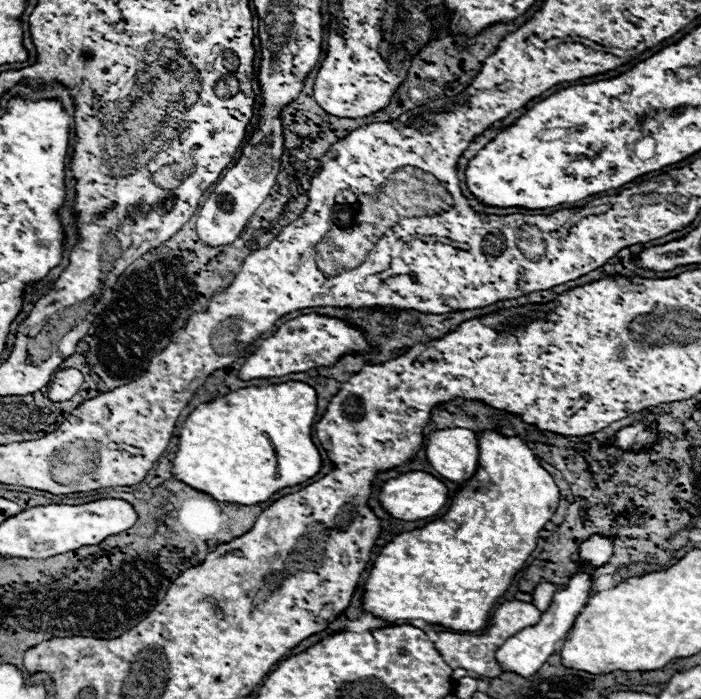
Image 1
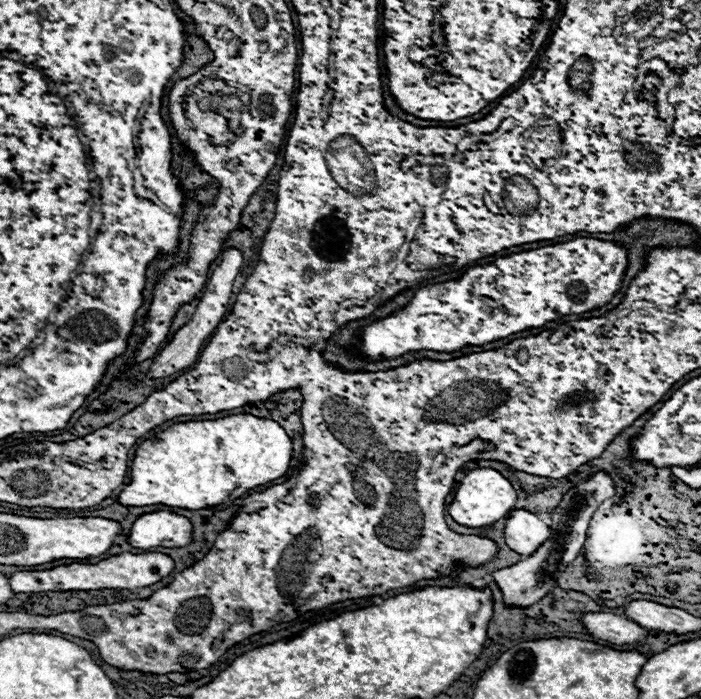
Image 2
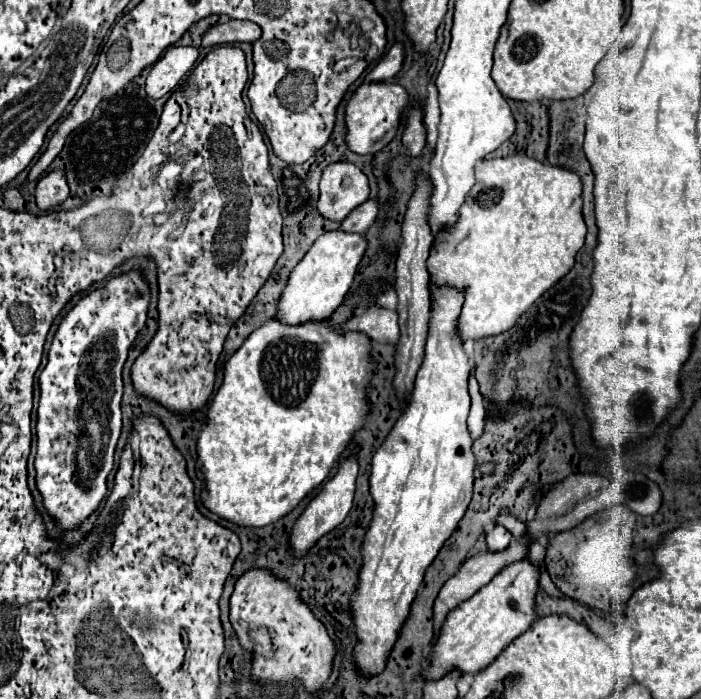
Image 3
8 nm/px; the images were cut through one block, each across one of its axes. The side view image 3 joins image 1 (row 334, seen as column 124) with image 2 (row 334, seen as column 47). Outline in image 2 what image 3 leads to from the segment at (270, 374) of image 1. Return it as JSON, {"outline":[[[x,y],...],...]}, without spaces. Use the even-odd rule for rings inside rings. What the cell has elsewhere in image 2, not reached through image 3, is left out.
{"outline":[[[576,238],[564,244],[542,246],[530,252],[498,258],[492,264],[470,268],[460,280],[420,288],[404,310],[384,320],[366,324],[362,328],[364,336],[360,340],[360,350],[364,356],[372,360],[380,360],[382,356],[396,358],[400,354],[416,352],[416,350],[454,352],[466,344],[480,346],[526,328],[538,328],[564,314],[588,312],[610,302],[610,298],[620,288],[626,266],[628,266],[628,258],[626,258],[624,246],[596,240],[596,238]]]}

